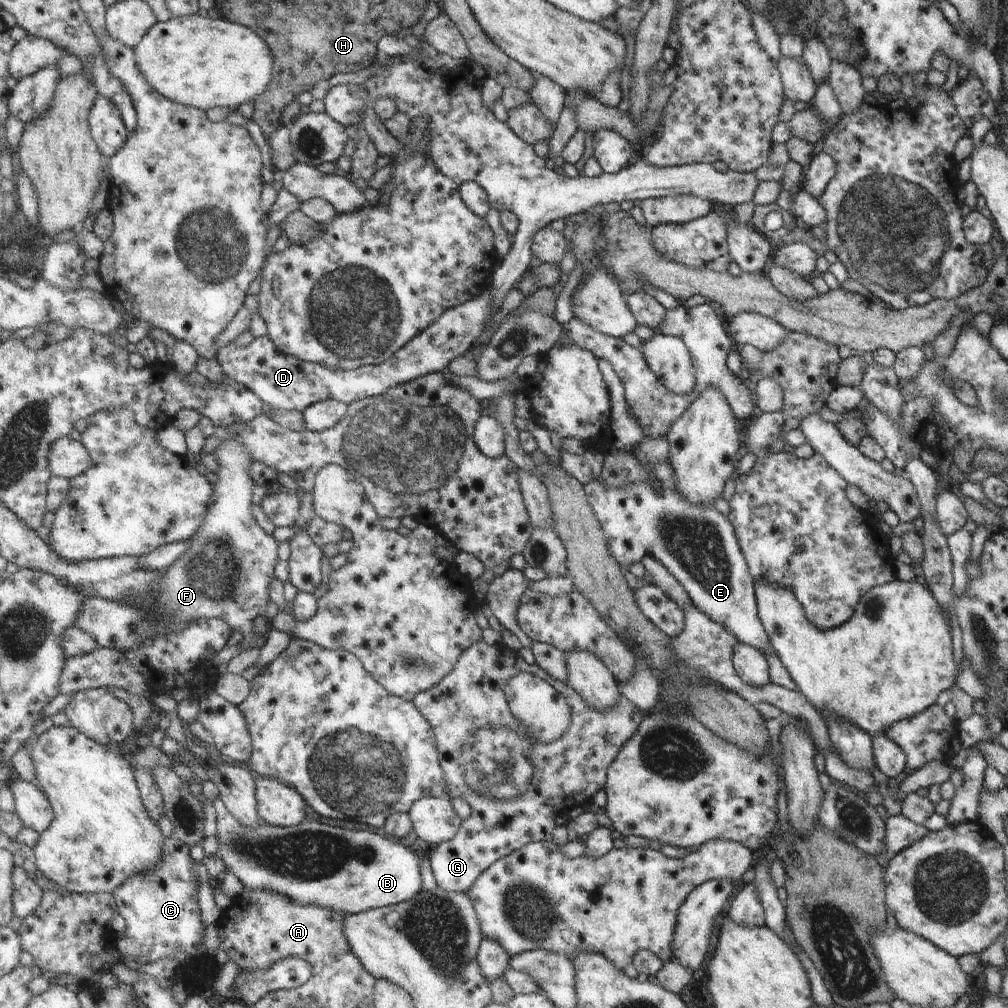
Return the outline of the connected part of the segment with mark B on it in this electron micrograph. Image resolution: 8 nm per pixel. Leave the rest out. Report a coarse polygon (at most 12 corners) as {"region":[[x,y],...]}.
{"region":[[215,799],[242,887],[342,915],[423,891],[421,851],[312,821],[241,824]]}

